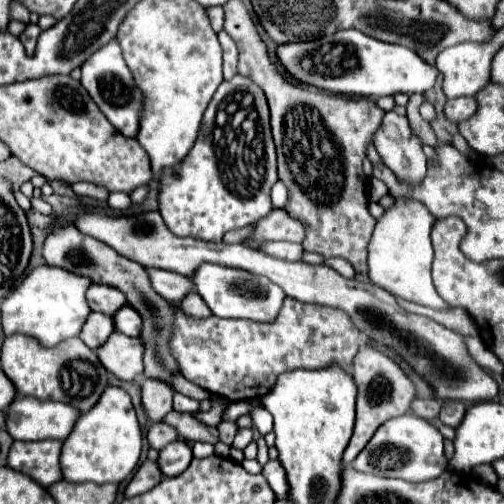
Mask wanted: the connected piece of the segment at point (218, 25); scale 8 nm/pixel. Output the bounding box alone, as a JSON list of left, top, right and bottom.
[207,6,225,32]

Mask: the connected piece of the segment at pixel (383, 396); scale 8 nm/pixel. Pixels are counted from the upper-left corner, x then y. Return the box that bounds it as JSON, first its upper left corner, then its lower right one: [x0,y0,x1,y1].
[343,344,415,464]

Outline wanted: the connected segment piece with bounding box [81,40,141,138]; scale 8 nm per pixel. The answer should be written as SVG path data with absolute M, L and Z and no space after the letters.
M111 40L107 46L97 50L93 56L85 60L81 66L81 84L89 92L89 96L95 100L95 104L103 110L107 120L129 138L137 136L139 130L139 116L141 116L141 92L135 88L135 82L129 74L129 68L125 66L125 60L121 56L121 48L117 46L117 40Z

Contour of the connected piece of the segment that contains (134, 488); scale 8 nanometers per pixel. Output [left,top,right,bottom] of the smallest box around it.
[125,460,163,496]

